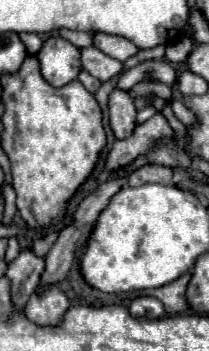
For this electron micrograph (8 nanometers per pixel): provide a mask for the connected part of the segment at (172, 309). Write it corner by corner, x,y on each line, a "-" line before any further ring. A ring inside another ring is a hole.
190,272
182,274
178,280
166,284
166,286
160,286
160,288
154,288
154,290
148,290
148,292
136,292
136,296
138,294
156,296
164,304
166,314
174,316
174,314
190,310
190,304
186,300
186,286
188,286
188,282
190,282

